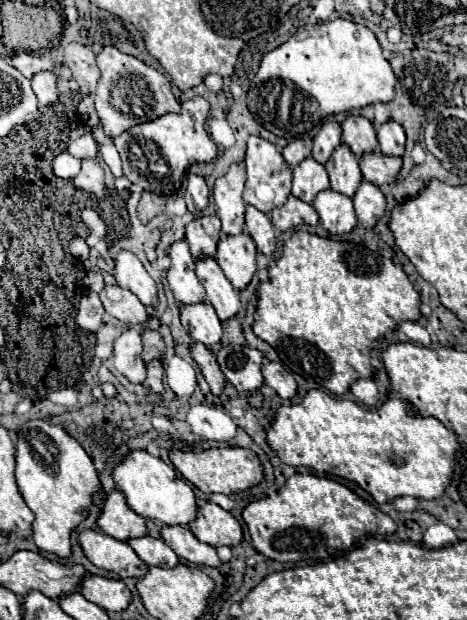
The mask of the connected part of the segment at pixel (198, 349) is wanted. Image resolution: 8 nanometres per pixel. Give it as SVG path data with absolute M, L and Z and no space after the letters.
M194 343L192 345L192 359L198 363L198 367L200 367L206 383L210 385L212 395L218 397L222 393L224 385L226 385L226 379L224 379L220 367L216 363L216 357L202 343Z

